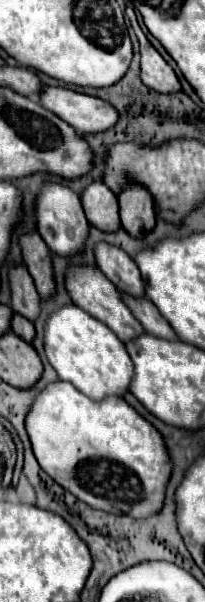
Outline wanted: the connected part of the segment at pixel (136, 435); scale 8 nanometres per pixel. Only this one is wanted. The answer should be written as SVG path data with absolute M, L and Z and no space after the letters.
M56 380L36 394L26 412L24 426L40 468L48 476L52 476L64 490L72 492L88 506L116 514L122 512L134 518L152 516L162 508L164 484L170 476L170 458L166 454L160 432L132 406L128 406L126 400L116 396L92 400L82 394L74 384Z

